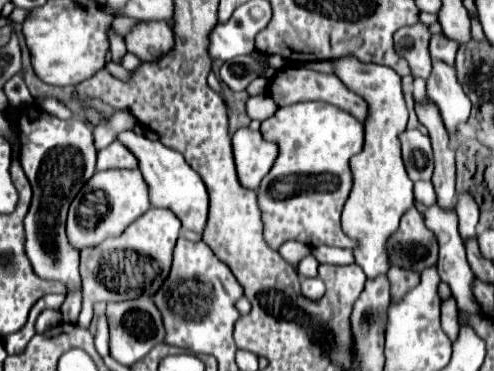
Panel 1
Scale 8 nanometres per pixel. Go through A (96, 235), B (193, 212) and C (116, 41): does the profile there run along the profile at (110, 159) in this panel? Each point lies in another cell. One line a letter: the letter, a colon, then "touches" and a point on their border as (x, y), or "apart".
A: touches (117, 168)
B: touches (129, 150)
C: apart

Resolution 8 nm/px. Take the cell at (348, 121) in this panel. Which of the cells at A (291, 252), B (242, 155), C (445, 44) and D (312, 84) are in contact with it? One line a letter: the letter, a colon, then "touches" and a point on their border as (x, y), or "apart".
A: touches (294, 240)
B: touches (274, 160)
C: apart
D: touches (326, 103)

